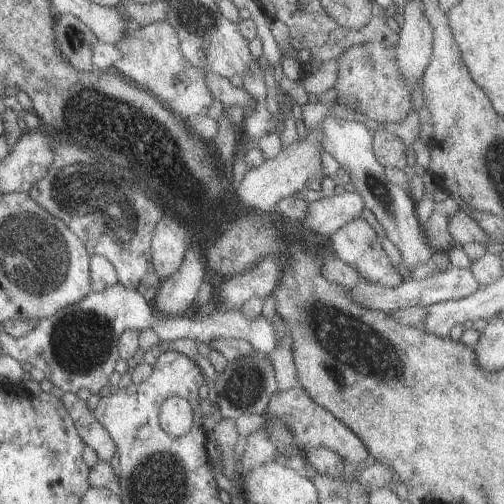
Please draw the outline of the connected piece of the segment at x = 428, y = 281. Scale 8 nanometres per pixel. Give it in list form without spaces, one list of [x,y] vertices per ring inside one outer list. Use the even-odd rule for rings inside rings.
[[[449,264],[445,270],[435,272],[435,274],[427,276],[425,280],[411,280],[411,278],[403,276],[403,282],[401,282],[397,288],[385,288],[385,286],[381,286],[381,284],[369,284],[369,282],[365,282],[365,284],[353,286],[349,292],[351,292],[351,300],[353,300],[353,302],[359,302],[359,304],[363,304],[363,306],[367,306],[367,308],[371,308],[371,310],[379,310],[379,312],[395,312],[395,310],[399,310],[399,308],[411,308],[411,306],[429,308],[429,306],[439,304],[439,302],[461,300],[461,298],[465,298],[465,296],[469,296],[469,294],[473,294],[473,292],[477,292],[479,288],[483,288],[483,286],[479,286],[479,282],[477,282],[475,276],[469,272],[469,268],[455,268],[455,266]]]

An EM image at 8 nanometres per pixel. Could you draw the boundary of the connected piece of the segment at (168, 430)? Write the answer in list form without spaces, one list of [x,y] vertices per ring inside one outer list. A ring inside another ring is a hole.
[[[167,396],[159,404],[159,428],[171,438],[179,438],[193,428],[193,410],[189,402],[179,396]]]

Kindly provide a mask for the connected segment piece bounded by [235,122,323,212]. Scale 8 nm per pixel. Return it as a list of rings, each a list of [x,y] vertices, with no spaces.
[[[317,122],[309,128],[303,128],[299,132],[299,138],[295,138],[291,144],[283,144],[281,152],[273,158],[267,158],[263,164],[249,168],[243,178],[241,184],[235,192],[237,202],[243,206],[251,206],[257,210],[273,210],[273,206],[287,196],[297,196],[297,192],[303,192],[309,180],[321,180],[323,178],[323,166],[321,166],[321,124]]]

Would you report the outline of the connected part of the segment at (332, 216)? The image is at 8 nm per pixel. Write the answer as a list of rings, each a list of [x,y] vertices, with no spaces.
[[[343,192],[337,196],[321,198],[309,204],[307,218],[303,224],[299,222],[297,228],[299,230],[309,228],[311,232],[331,236],[353,218],[359,218],[363,208],[365,208],[365,202],[357,192]]]

